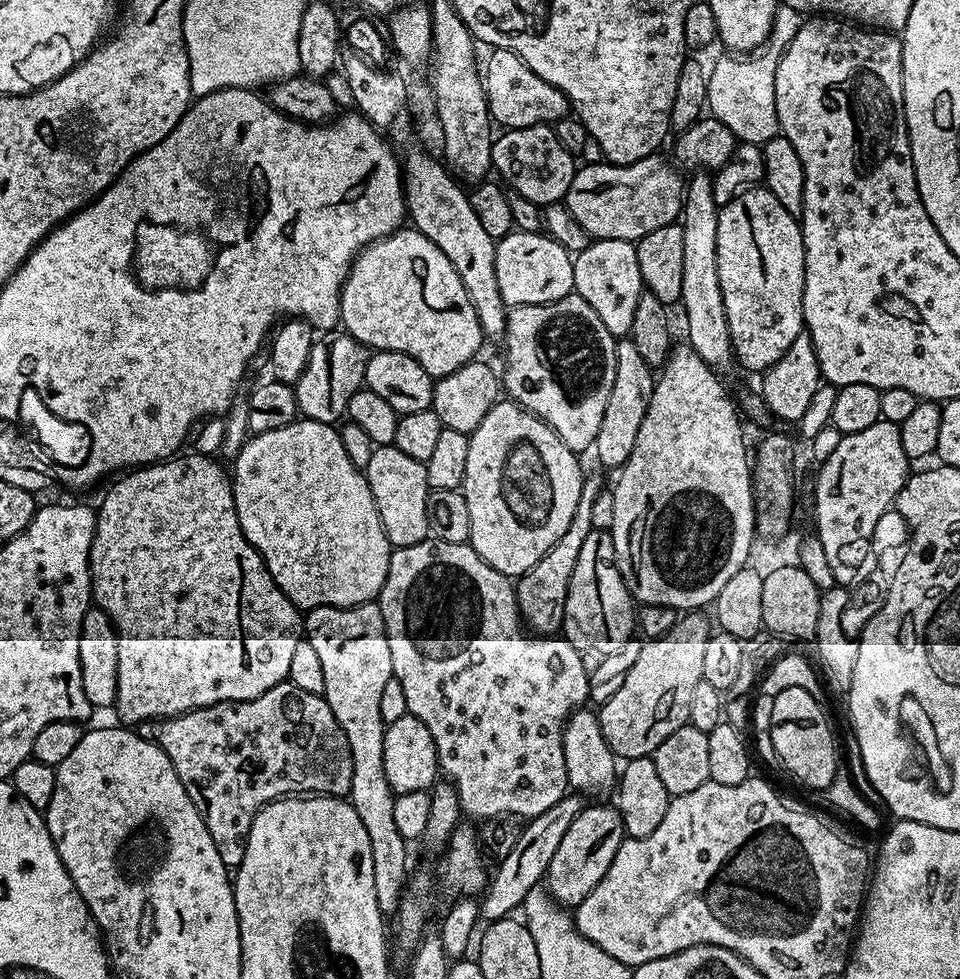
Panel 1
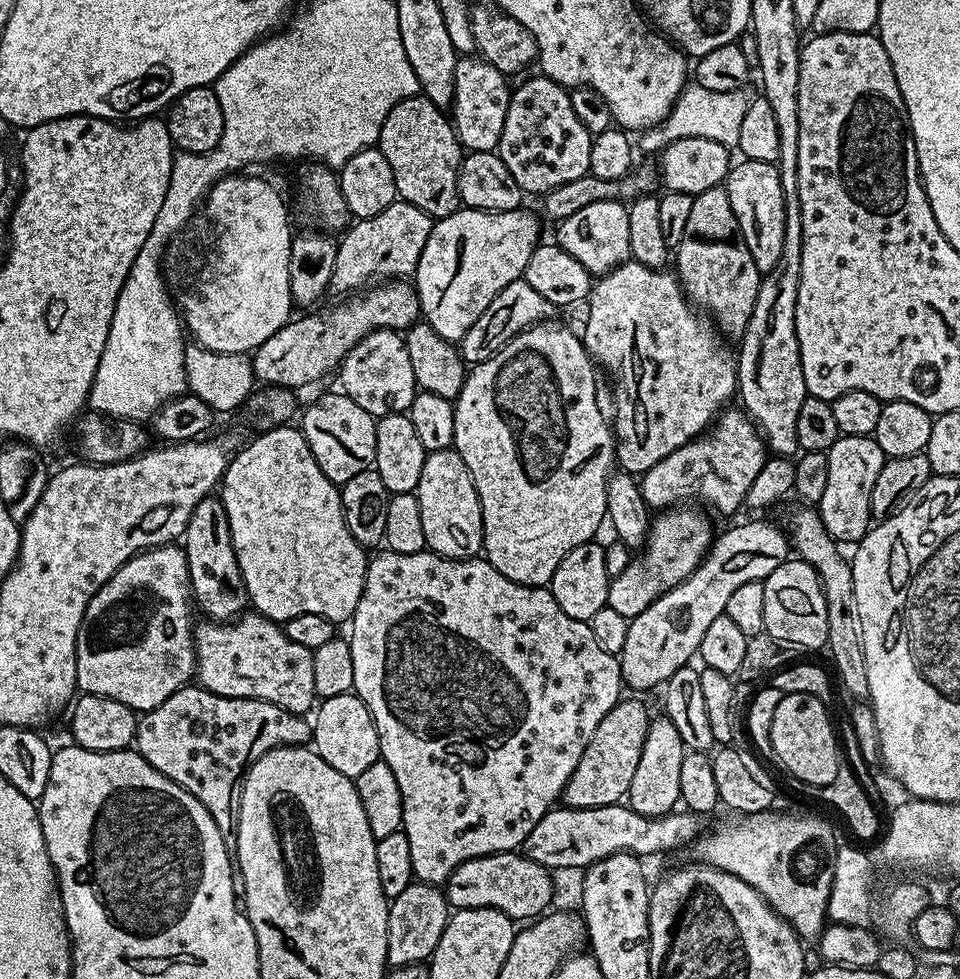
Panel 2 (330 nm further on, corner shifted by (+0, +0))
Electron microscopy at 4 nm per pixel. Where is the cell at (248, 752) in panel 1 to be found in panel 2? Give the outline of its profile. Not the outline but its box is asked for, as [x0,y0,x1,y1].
[134,686,311,846]

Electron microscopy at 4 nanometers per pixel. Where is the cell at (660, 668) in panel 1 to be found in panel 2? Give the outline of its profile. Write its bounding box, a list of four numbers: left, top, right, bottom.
[563,698,649,808]

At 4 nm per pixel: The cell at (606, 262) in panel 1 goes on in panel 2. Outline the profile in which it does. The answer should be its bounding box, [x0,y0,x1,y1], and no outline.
[554,199,631,278]

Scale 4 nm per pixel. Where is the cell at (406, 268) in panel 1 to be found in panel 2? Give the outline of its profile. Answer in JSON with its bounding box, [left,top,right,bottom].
[251,278,421,390]

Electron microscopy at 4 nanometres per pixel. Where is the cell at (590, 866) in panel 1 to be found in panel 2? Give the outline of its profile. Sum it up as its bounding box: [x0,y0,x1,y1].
[446,851,553,922]

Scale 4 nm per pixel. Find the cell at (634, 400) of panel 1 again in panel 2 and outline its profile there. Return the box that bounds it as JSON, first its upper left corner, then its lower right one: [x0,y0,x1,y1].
[582,259,737,474]

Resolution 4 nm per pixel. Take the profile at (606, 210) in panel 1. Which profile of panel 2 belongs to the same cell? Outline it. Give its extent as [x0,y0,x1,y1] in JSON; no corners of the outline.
[414,206,542,342]

